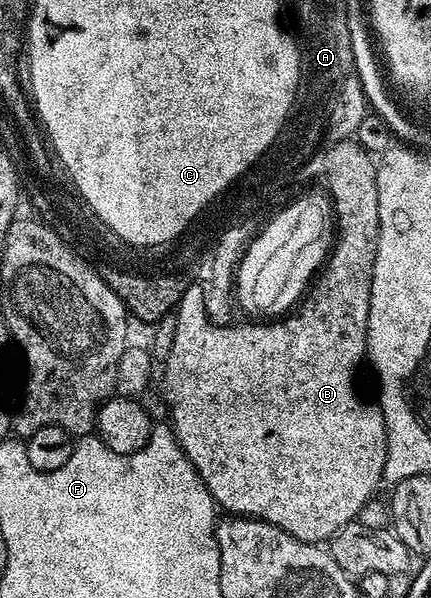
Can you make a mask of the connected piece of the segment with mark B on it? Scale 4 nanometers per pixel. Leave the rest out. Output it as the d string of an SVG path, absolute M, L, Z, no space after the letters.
M354 138L337 141L329 148L331 149L328 150L327 157L323 160L323 172L327 175L328 190L326 191L333 205L333 220L337 225L337 231L333 236L333 247L306 299L298 305L297 310L274 322L216 324L206 312L204 285L193 282L179 299L179 306L173 313L177 318L177 334L173 334L173 346L169 350L169 358L162 365L163 380L167 383L165 400L169 405L169 416L171 412L169 420L174 427L175 438L181 450L189 458L189 462L199 472L203 485L211 491L211 499L216 505L224 513L232 516L247 516L250 520L264 520L285 530L293 538L303 540L307 544L317 545L330 541L331 537L336 536L346 524L352 523L360 510L367 506L378 493L375 491L378 490L379 484L384 483L383 471L387 457L387 427L383 421L383 412L372 397L370 400L369 397L363 396L362 390L359 389L359 380L355 377L359 372L359 363L364 363L367 354L371 283L379 241L379 207L377 206L377 174L375 173L377 160L376 157L370 156Z

